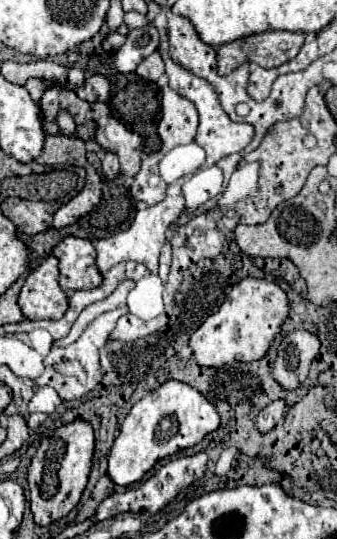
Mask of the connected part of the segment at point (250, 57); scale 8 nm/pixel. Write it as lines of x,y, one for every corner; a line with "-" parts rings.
266,31
236,39
216,49
218,73
228,75
242,63
258,63
260,67
278,67
296,57
304,43
304,33

